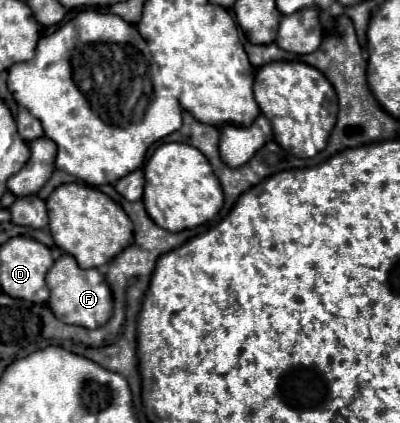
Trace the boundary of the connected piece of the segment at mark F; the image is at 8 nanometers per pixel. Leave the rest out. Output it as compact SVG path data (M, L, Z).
M61 255L55 265L47 273L47 285L51 291L49 309L53 315L69 325L81 325L87 329L95 329L107 323L113 313L113 297L105 277L97 269L81 269L71 255Z

